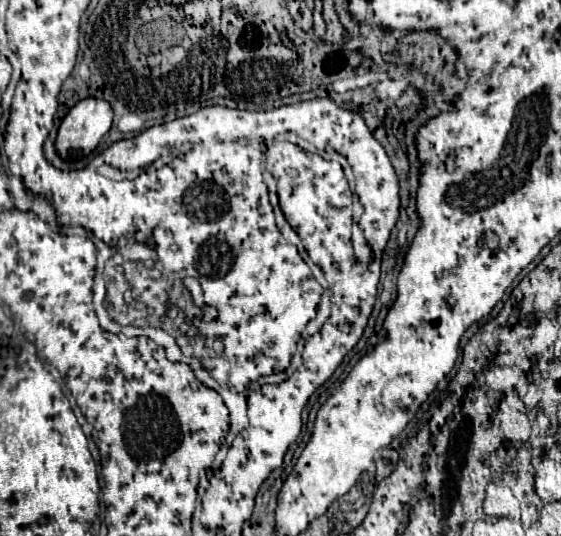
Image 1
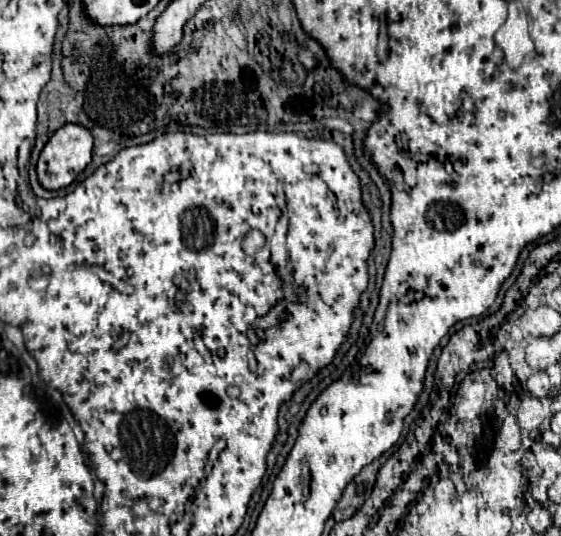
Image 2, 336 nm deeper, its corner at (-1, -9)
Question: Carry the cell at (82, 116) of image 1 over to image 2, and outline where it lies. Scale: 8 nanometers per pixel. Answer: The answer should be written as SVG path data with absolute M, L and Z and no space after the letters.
M66 123L62 125L46 143L46 147L40 153L38 159L38 181L44 189L62 189L68 187L66 183L74 181L78 173L84 171L84 167L92 161L92 147L94 147L94 137L92 133L78 123Z

